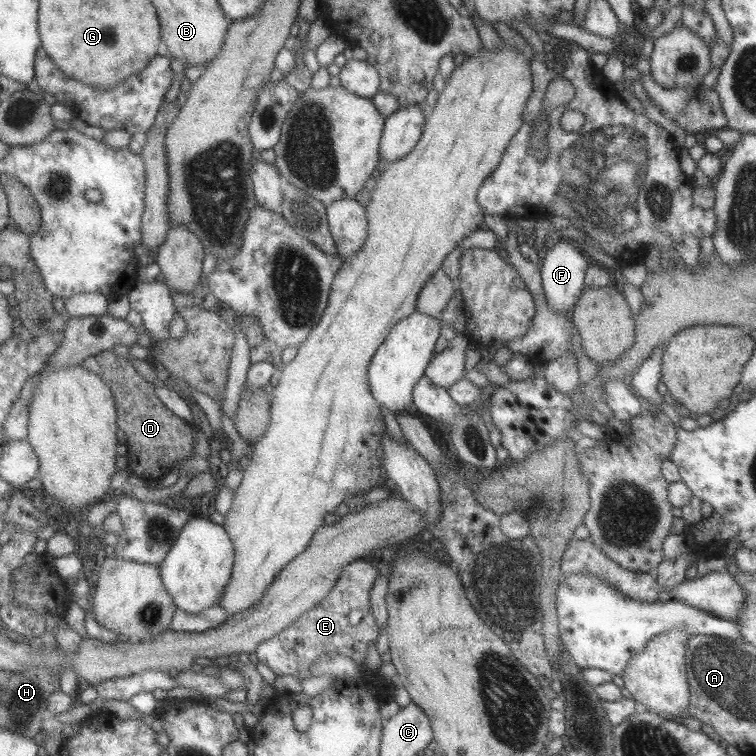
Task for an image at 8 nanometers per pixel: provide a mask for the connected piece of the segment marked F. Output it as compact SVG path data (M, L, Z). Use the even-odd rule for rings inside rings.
M571 239L554 242L553 247L546 249L545 258L539 263L539 268L544 299L549 310L555 314L572 310L584 288L583 279L587 267L585 256Z

